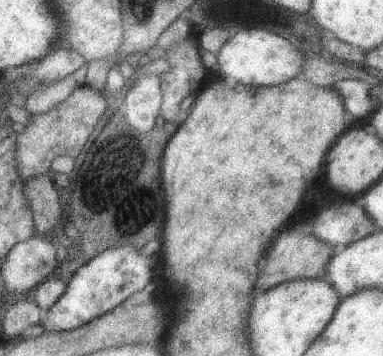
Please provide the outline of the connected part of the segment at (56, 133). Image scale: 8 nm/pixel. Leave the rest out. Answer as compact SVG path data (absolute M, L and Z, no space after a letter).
M81 85L66 101L53 107L48 113L33 115L35 120L26 126L24 133L19 134L19 160L24 179L53 175L52 163L56 157L78 157L110 102L104 99L102 93Z

